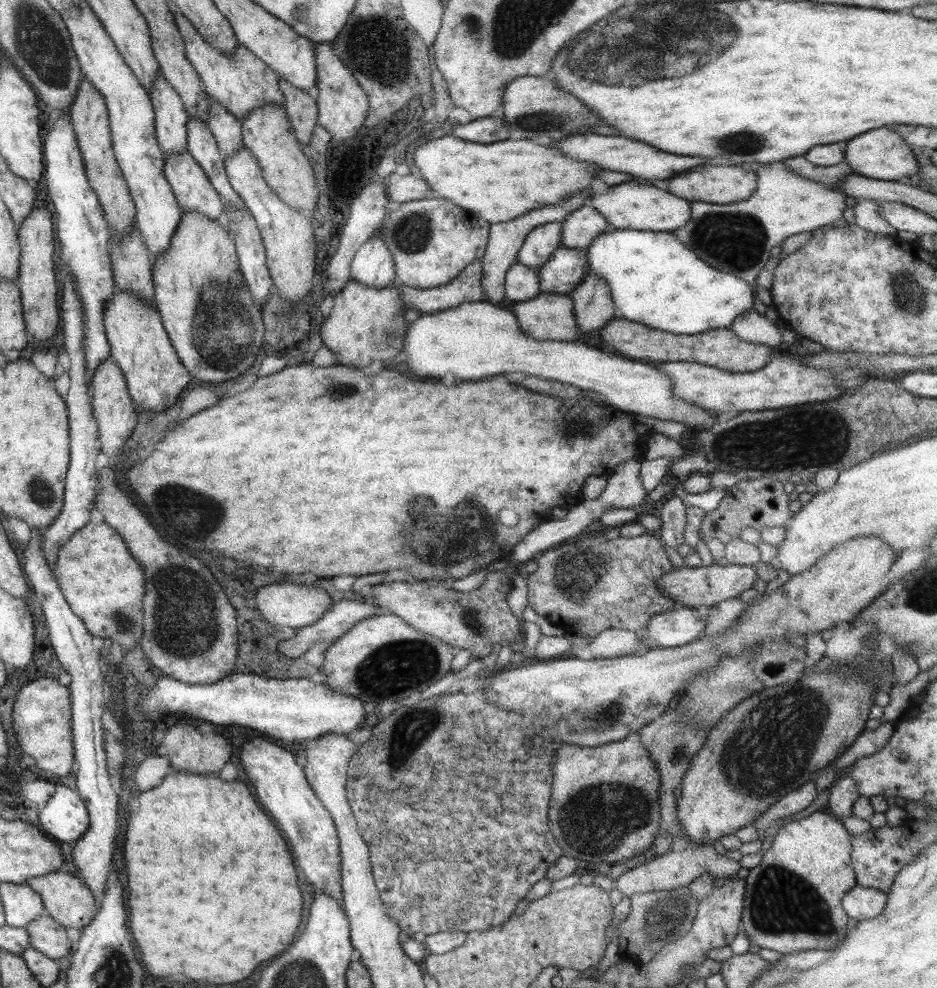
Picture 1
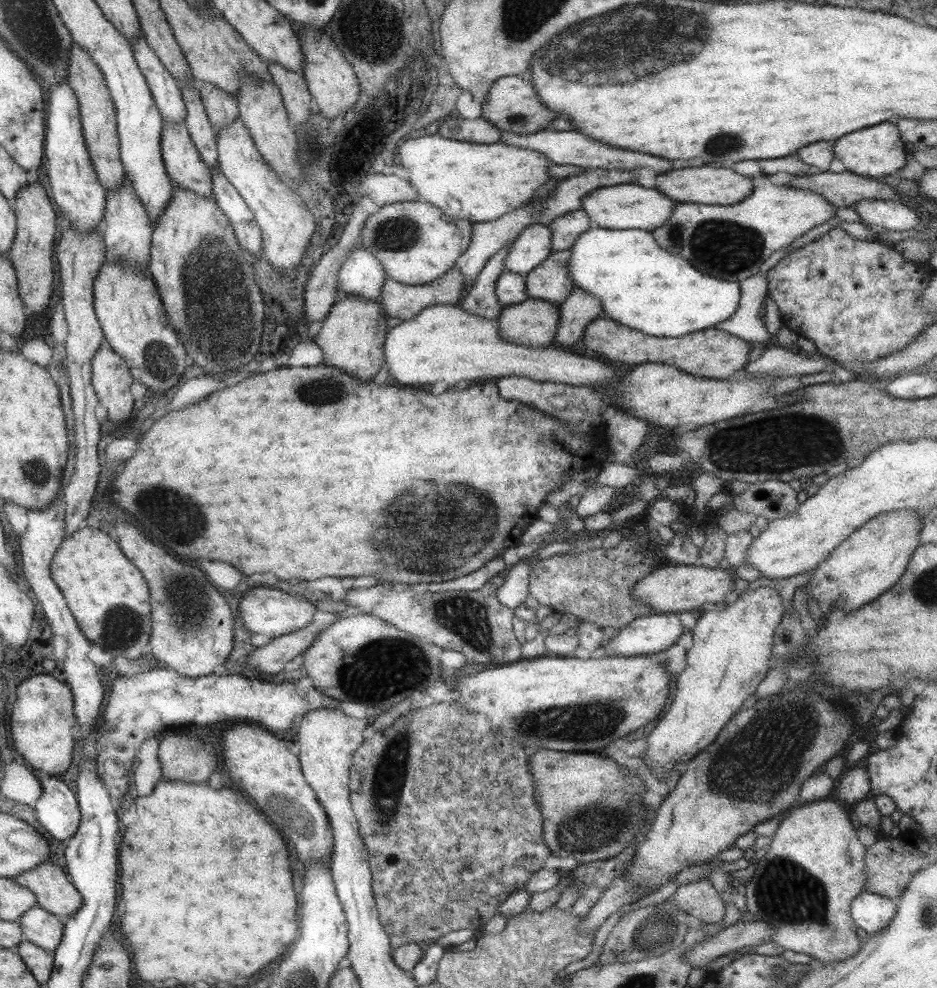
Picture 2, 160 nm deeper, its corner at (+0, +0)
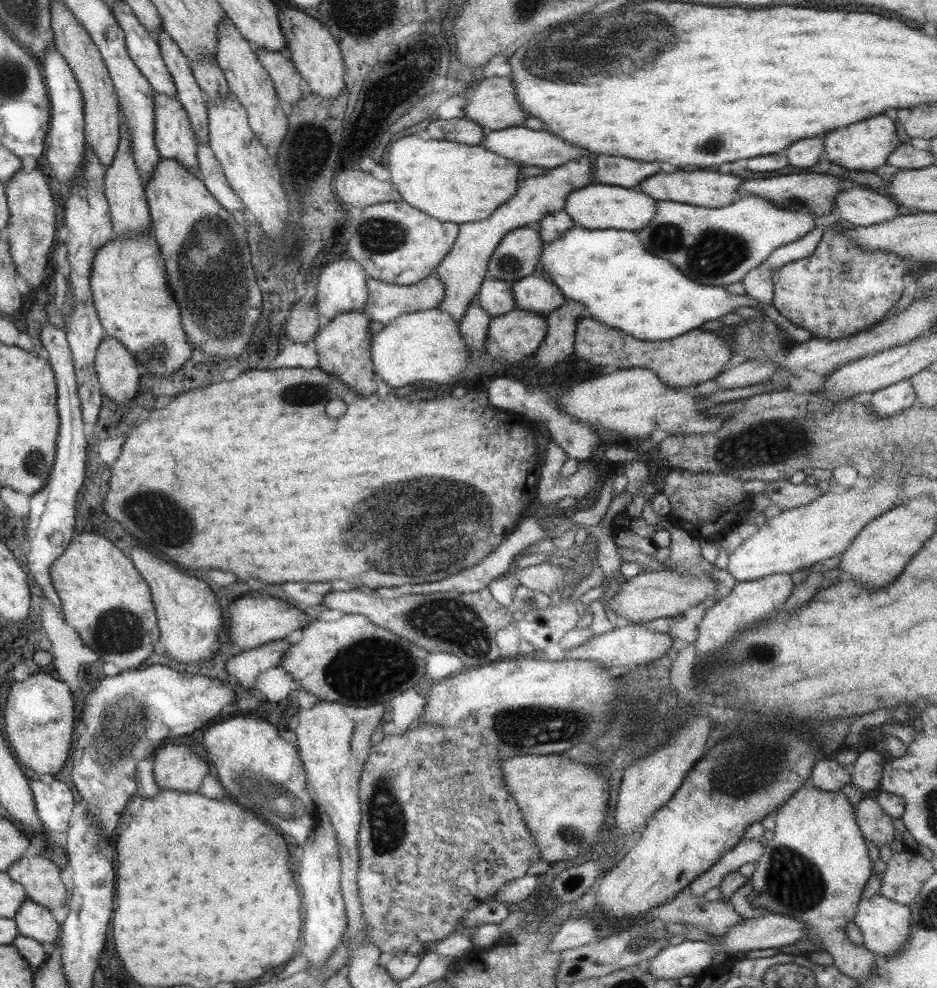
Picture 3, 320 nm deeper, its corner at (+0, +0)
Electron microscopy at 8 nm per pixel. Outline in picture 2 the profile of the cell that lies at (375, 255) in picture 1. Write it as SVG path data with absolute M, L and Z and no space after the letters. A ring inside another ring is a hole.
M360 247L341 262L336 277L335 303L348 294L378 300L381 285L387 280L379 261Z

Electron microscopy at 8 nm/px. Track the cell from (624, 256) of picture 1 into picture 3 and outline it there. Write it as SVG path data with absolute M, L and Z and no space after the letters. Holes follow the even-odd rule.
M574 224L559 238L543 246L537 268L547 273L565 297L565 302L581 302L589 318L644 341L669 340L697 329L703 322L715 320L737 306L755 306L755 300L744 293L735 296L727 293L725 286L708 286L687 280L667 260L645 252L645 247L637 240L631 230L589 230Z

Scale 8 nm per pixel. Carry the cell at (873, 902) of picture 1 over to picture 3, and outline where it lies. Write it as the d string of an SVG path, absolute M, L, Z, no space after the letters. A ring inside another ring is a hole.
M874 895L870 898L859 899L856 916L851 920L855 923L863 936L862 945L868 948L877 959L885 959L896 954L906 945L910 937L910 908L885 898L883 895Z

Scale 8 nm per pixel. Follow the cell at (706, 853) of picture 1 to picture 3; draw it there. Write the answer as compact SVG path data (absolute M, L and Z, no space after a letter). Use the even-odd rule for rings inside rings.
M575 914L559 925L557 932L548 940L546 950L561 952L594 943L596 940L595 922L591 918L578 919Z

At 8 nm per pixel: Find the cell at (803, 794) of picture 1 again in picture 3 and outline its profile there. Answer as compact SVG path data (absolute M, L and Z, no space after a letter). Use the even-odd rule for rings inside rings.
M815 758L812 766L811 781L821 790L839 791L845 784L852 784L850 772L834 759Z

